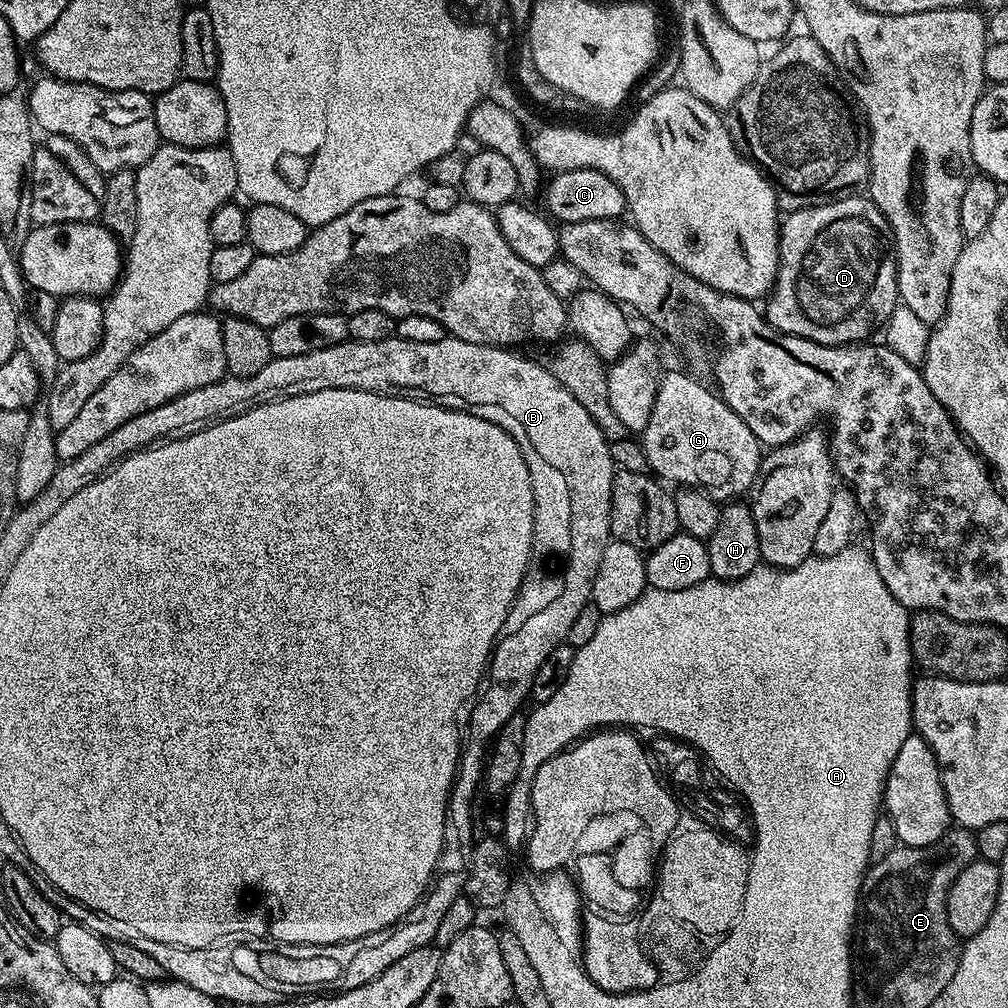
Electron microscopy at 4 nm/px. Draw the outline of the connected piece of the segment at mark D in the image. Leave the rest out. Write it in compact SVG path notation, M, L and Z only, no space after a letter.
M860 194L829 199L783 217L780 226L780 268L767 297L768 323L779 332L819 344L843 346L864 342L876 327L888 323L898 305L896 257L888 220L871 199Z

